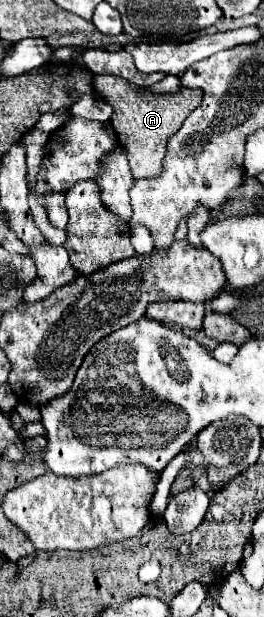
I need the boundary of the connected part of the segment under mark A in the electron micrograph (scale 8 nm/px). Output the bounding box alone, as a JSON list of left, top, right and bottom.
[93,74,203,180]

